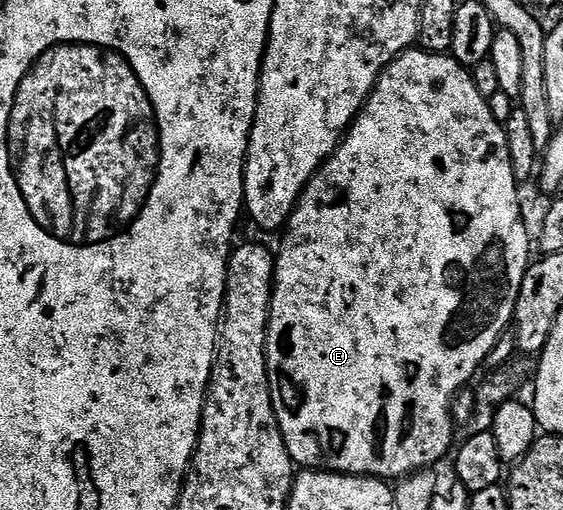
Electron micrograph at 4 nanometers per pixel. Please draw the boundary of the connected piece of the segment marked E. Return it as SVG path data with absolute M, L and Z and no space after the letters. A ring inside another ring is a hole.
M412 47L405 53L399 54L386 69L379 75L375 83L375 90L372 91L363 106L358 117L351 122L350 129L347 130L342 141L339 142L334 153L323 162L318 173L311 178L310 183L303 188L303 193L299 200L295 202L295 207L291 211L290 218L282 234L283 242L277 248L275 259L275 279L271 286L271 312L267 319L267 378L271 388L271 402L275 418L279 424L279 430L283 432L283 442L287 448L292 462L296 466L302 467L307 471L326 471L328 473L345 473L357 477L378 477L380 479L402 479L409 477L413 473L430 470L431 465L435 465L451 449L451 396L478 371L483 365L483 360L491 353L491 348L499 341L499 336L503 332L508 332L512 324L517 299L521 291L521 283L527 274L527 267L532 260L531 245L533 249L533 237L527 234L527 225L523 222L523 209L519 206L519 189L513 167L508 162L507 152L507 131L491 110L488 98L481 90L475 86L475 81L470 77L468 70L455 60L454 56L441 53L429 53L422 47Z

